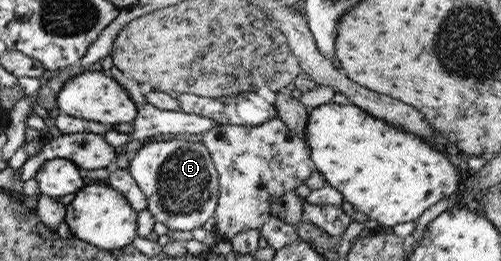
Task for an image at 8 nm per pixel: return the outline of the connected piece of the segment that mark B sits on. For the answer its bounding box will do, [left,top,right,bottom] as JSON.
[126,139,218,231]

